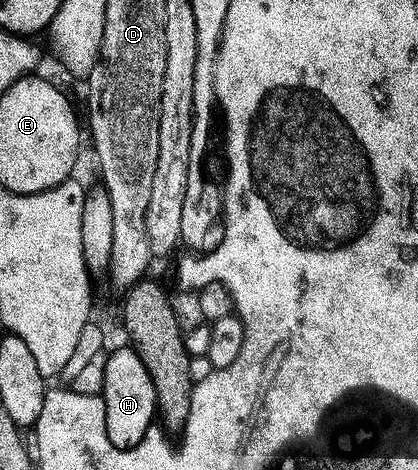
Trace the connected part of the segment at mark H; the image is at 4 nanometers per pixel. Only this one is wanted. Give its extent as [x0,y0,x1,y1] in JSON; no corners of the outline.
[103,345,158,451]

